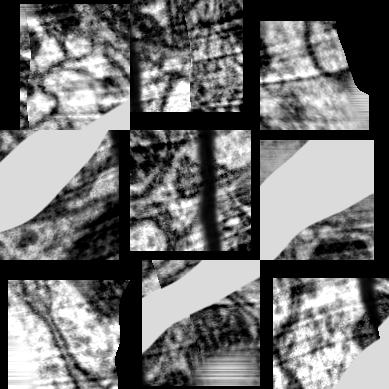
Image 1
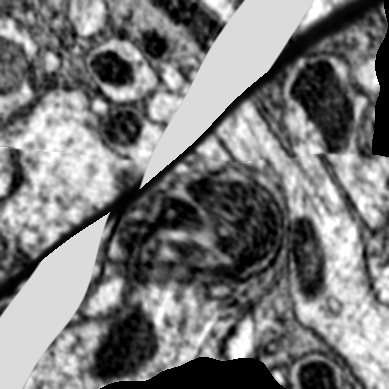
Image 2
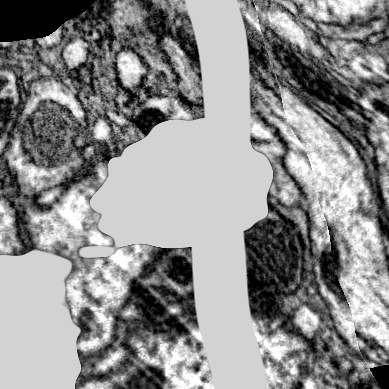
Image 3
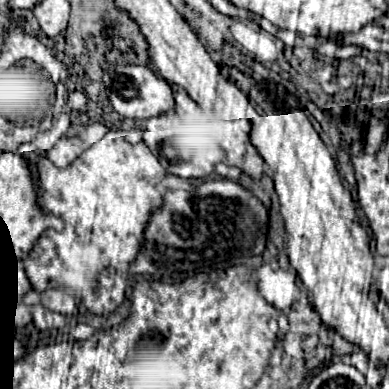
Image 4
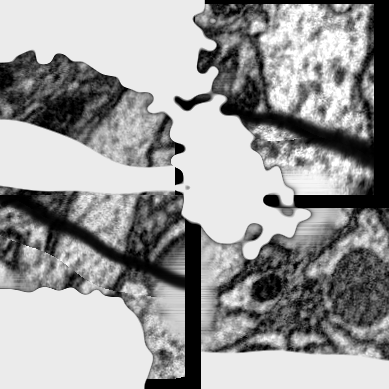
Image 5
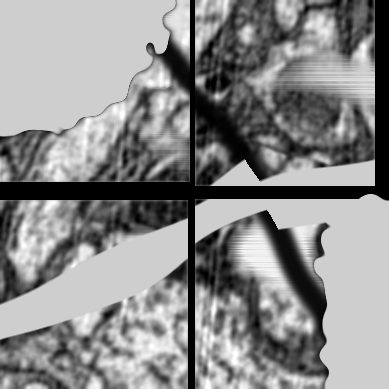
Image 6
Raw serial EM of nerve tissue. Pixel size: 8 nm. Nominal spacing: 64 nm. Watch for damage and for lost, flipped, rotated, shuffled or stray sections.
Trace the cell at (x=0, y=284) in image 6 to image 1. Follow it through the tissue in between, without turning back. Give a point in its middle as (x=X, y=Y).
(x=330, y=49)

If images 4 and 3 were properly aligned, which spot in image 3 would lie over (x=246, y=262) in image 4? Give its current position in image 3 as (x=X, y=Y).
(x=280, y=289)

